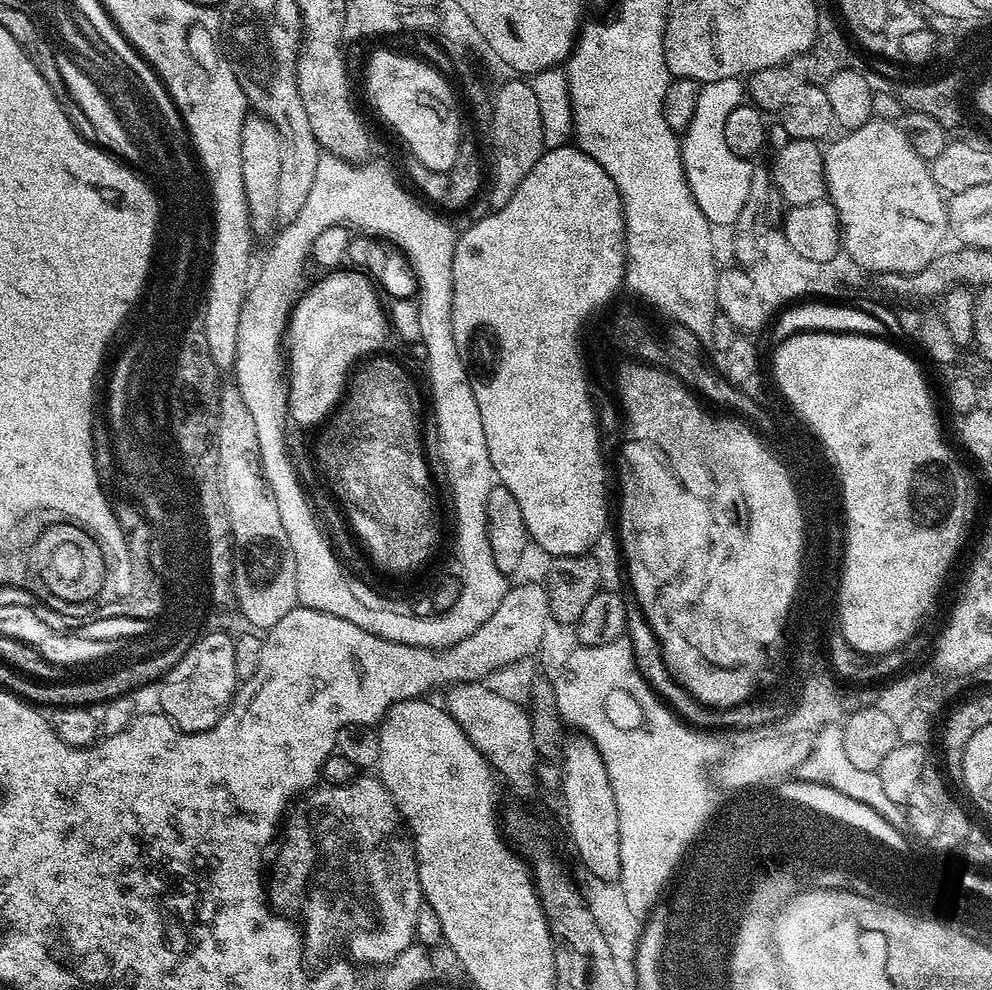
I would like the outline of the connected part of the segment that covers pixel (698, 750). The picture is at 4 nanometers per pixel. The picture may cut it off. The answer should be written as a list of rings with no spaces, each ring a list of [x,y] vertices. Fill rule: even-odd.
[[[627,635],[614,638],[614,642],[606,642],[606,646],[576,646],[561,662],[560,673],[554,676],[554,683],[558,710],[565,725],[572,730],[579,729],[596,743],[606,766],[606,774],[610,774],[614,802],[618,802],[618,887],[622,904],[632,904],[636,912],[650,912],[661,899],[660,891],[667,886],[672,871],[679,866],[680,859],[682,864],[690,845],[705,831],[705,825],[712,816],[714,791],[708,785],[708,776],[710,780],[710,769],[714,764],[712,759],[716,756],[716,740],[712,737],[715,735],[681,720],[657,696],[636,668],[634,650]]]

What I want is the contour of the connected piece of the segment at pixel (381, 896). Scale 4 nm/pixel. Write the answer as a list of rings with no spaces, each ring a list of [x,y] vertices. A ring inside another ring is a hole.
[[[357,775],[349,784],[313,787],[289,807],[282,821],[279,844],[272,877],[266,880],[266,895],[275,911],[298,922],[305,953],[341,948],[345,952],[341,953],[357,965],[382,966],[391,963],[417,939],[416,904],[424,900],[424,892],[420,889],[416,849],[390,790],[375,775]]]

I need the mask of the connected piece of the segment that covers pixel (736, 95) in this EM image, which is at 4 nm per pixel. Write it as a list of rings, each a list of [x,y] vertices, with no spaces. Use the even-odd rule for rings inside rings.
[[[722,78],[718,82],[703,85],[698,94],[698,106],[694,108],[694,118],[682,134],[680,153],[690,194],[694,194],[698,210],[702,210],[708,223],[713,226],[734,225],[746,206],[754,164],[751,159],[734,154],[734,150],[726,146],[724,133],[726,117],[729,116],[730,110],[737,108],[745,96],[746,84],[740,78]]]

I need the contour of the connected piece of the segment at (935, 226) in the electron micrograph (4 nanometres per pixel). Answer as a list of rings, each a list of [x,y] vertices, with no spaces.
[[[873,118],[862,126],[845,131],[840,135],[844,136],[838,137],[839,135],[837,135],[835,139],[831,141],[833,144],[830,146],[827,145],[824,153],[824,173],[826,174],[826,182],[828,183],[827,199],[836,208],[836,213],[840,219],[840,238],[843,251],[868,274],[877,272],[912,273],[922,270],[932,259],[941,254],[942,249],[945,247],[945,245],[943,245],[944,239],[949,239],[950,236],[948,231],[948,207],[945,197],[942,195],[940,189],[936,187],[929,161],[920,157],[914,150],[914,146],[910,146],[910,138],[907,132],[905,132],[903,127],[895,120],[878,120]]]

